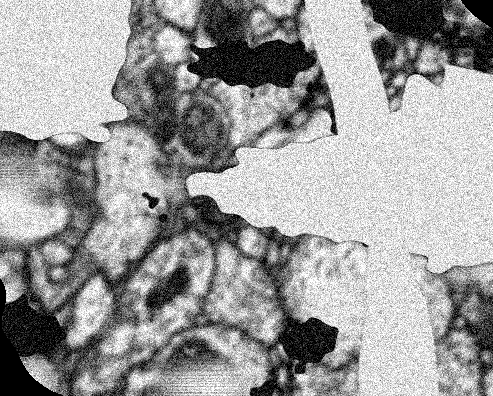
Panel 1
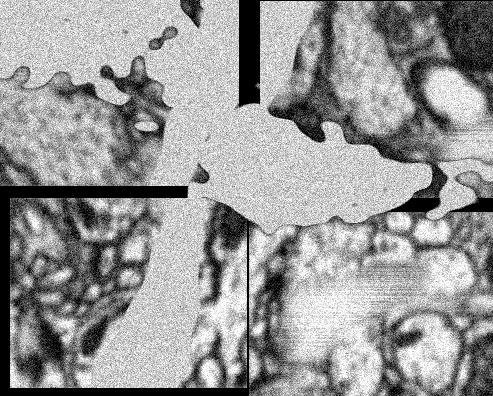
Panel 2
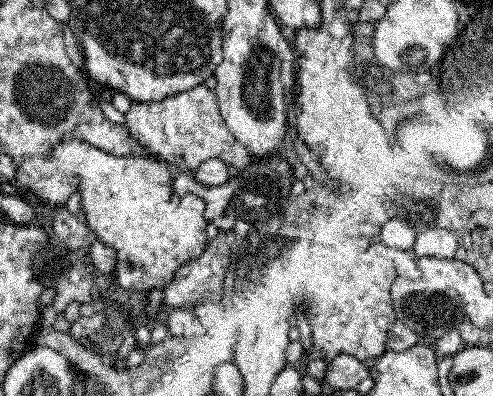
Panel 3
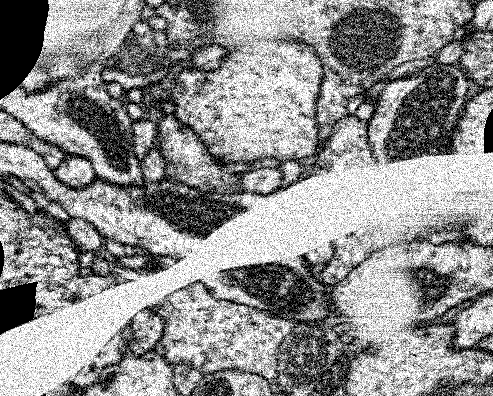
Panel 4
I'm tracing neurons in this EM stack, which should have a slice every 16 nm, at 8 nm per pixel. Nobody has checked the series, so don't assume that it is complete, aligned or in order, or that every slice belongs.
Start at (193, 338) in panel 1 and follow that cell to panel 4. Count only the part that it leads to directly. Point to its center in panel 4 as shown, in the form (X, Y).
(408, 135)

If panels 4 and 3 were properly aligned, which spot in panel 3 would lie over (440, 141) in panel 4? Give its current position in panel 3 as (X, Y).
(157, 9)

